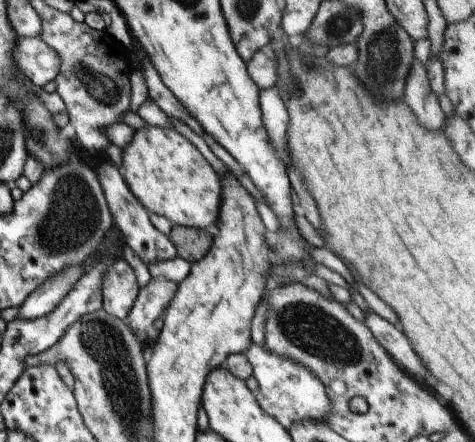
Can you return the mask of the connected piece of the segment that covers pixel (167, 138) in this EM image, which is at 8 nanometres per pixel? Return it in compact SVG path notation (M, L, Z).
M141 127L133 131L131 141L121 150L119 173L129 192L148 212L165 217L172 225L212 231L219 219L221 179L203 156L177 131L167 127Z

